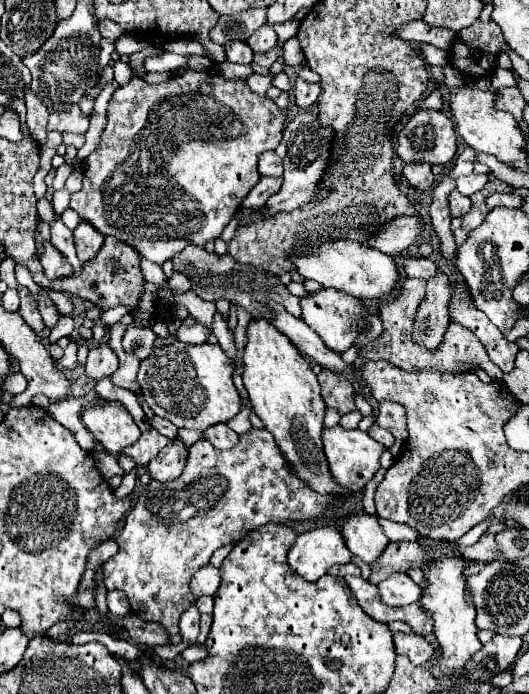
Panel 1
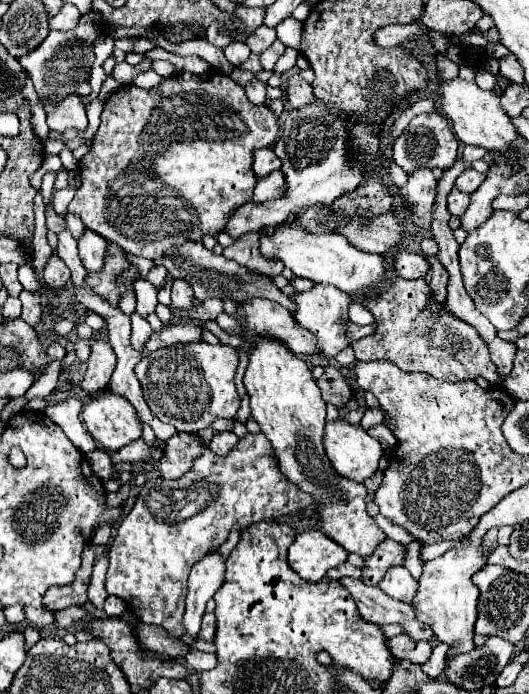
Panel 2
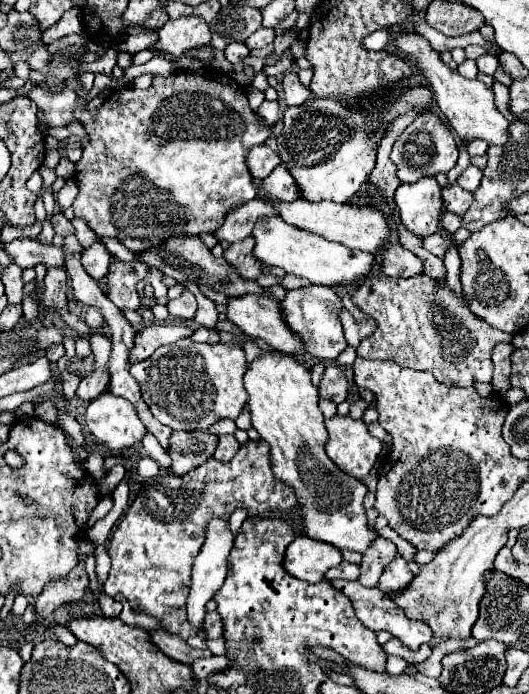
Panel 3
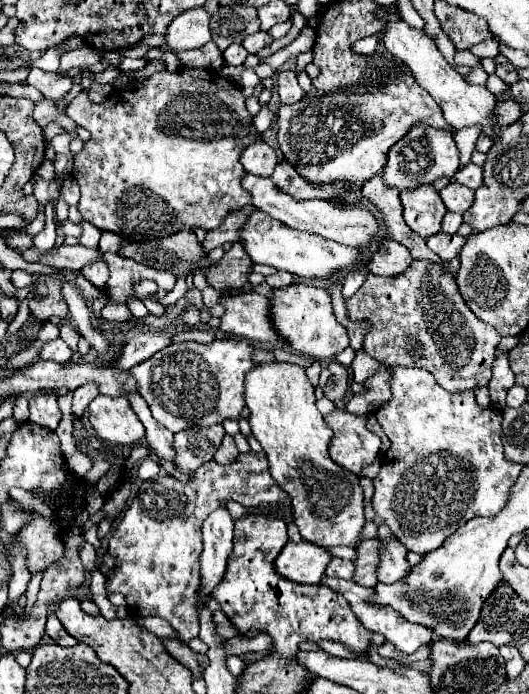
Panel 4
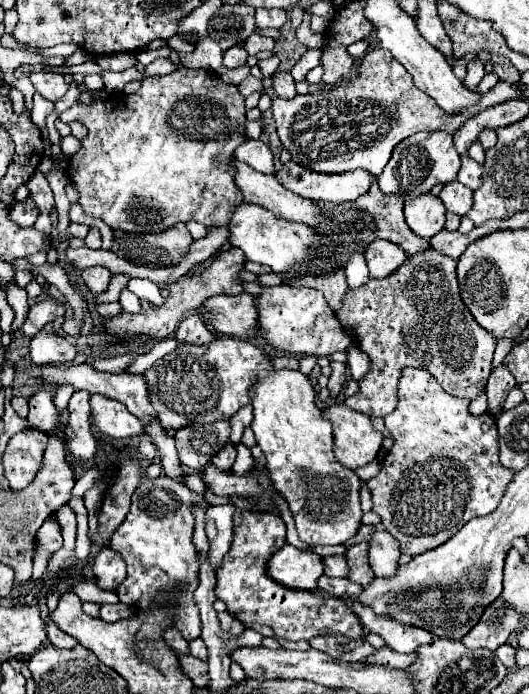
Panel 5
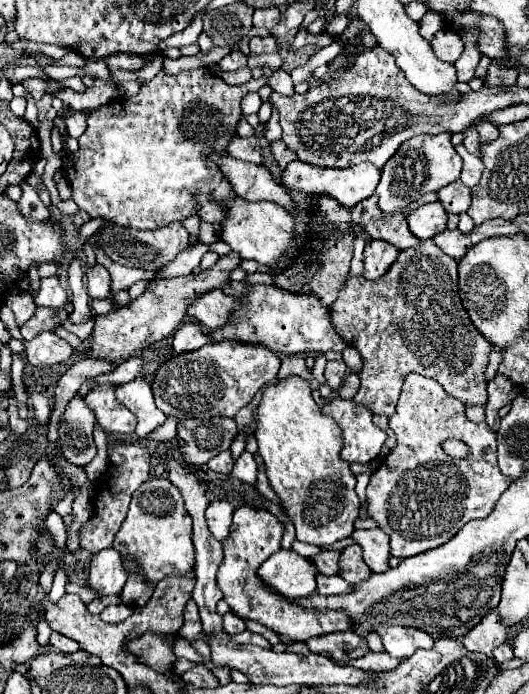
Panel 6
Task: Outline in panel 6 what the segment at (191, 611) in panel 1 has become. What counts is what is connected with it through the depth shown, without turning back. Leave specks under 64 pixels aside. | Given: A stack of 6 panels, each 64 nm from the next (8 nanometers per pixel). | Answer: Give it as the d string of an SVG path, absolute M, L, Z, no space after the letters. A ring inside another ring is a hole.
M212 500L206 508L208 526L210 526L212 534L216 536L216 540L220 540L220 542L224 542L228 538L230 524L232 524L232 512L234 512L234 506L226 500Z

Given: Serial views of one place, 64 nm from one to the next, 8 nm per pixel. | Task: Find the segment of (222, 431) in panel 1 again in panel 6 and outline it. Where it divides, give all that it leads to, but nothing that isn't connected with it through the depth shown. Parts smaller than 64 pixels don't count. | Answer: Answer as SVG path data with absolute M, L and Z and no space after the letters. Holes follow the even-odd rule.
M230 450L220 452L218 456L214 456L214 458L208 462L208 468L210 468L210 470L220 472L220 474L224 474L224 476L228 476L228 474L232 472L232 466L234 466L234 460L232 460Z

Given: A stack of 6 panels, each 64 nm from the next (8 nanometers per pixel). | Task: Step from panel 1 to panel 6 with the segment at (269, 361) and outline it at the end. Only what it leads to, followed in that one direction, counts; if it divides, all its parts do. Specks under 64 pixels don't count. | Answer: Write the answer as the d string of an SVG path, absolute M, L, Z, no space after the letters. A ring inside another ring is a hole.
M292 376L266 388L262 402L258 406L256 440L260 446L260 456L266 466L268 482L274 494L280 498L288 518L294 522L296 538L304 544L316 546L330 546L342 538L348 538L354 532L354 520L358 518L360 508L360 500L354 492L356 476L350 472L350 464L340 458L340 450L344 444L340 426L332 420L332 416L320 412L318 404L312 400L310 384L306 380Z

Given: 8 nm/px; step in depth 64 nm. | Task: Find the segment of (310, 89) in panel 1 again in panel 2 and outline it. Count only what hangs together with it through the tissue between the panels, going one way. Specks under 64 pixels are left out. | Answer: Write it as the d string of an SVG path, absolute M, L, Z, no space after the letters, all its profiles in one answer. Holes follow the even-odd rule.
M298 74L290 76L286 82L286 100L290 102L292 108L302 108L302 106L310 104L314 100L312 86L308 82L304 82Z

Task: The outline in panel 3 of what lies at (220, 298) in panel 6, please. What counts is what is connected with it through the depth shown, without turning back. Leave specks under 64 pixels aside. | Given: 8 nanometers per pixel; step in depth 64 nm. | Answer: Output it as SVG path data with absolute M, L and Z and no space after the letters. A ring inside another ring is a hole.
M256 294L228 298L226 318L252 340L264 340L270 348L284 354L302 352L298 338L288 332L280 316L280 304Z

